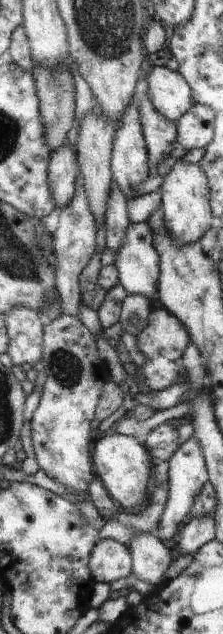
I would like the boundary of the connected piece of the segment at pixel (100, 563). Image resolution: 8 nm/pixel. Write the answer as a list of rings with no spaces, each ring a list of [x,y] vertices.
[[[103,539],[97,543],[89,559],[89,568],[96,582],[108,584],[125,580],[134,573],[128,546],[113,539]]]

